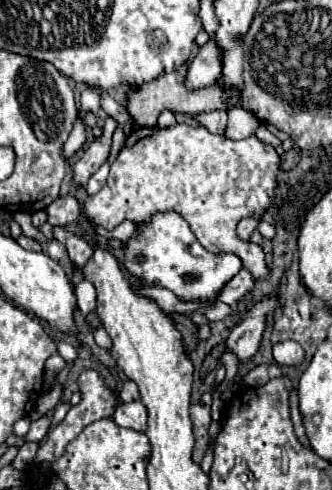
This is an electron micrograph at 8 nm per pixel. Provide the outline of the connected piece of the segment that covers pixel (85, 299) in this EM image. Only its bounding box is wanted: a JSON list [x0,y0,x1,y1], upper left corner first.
[77,281,95,315]

